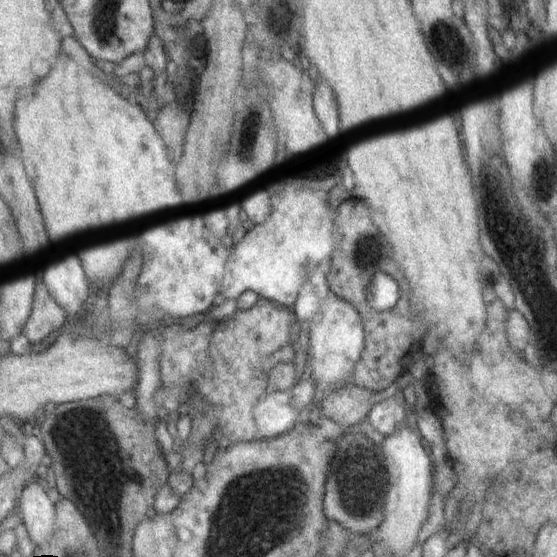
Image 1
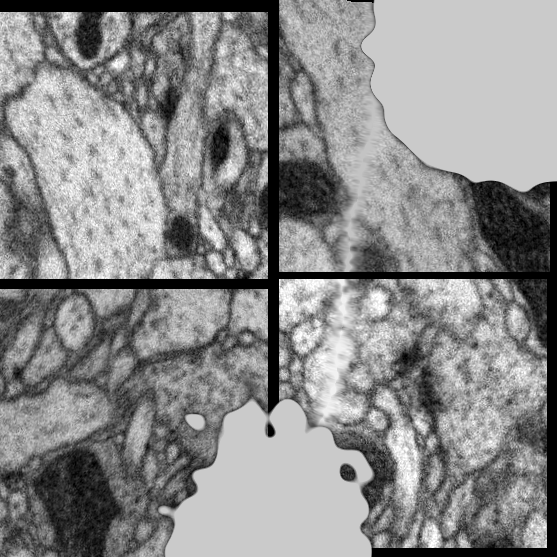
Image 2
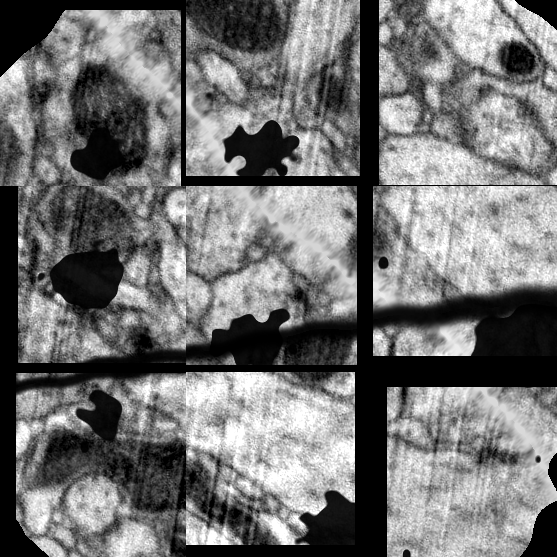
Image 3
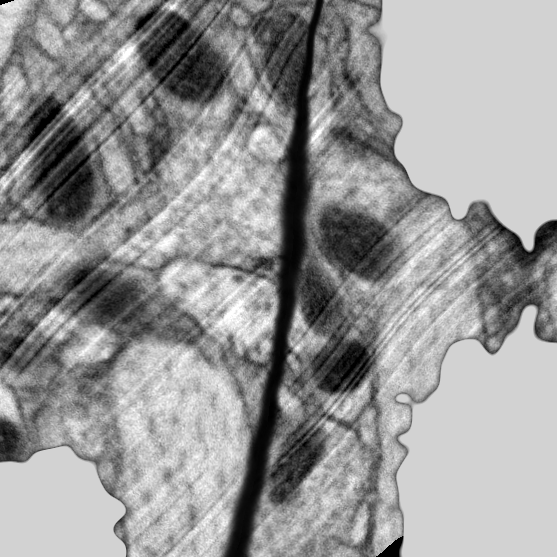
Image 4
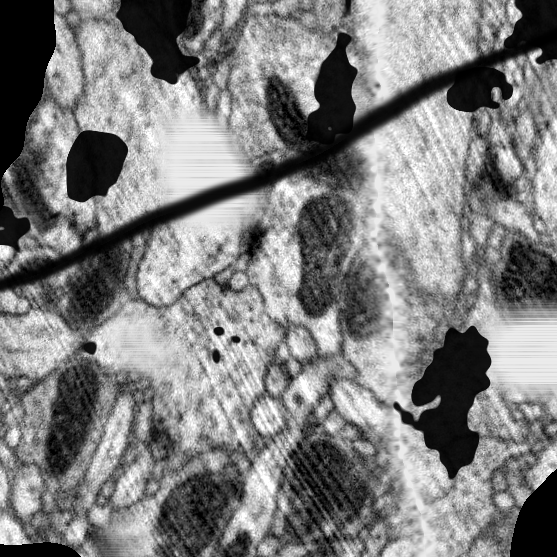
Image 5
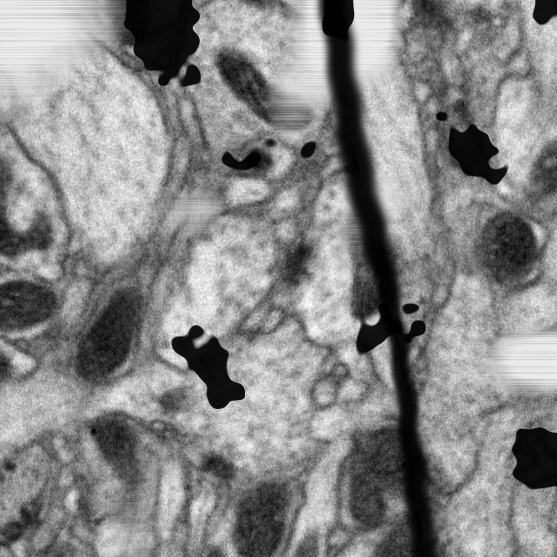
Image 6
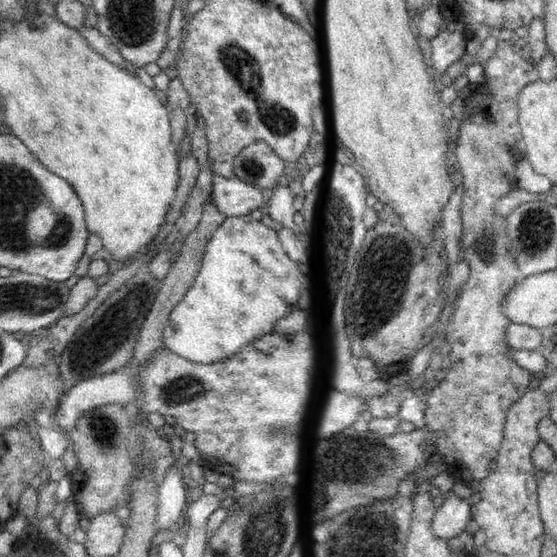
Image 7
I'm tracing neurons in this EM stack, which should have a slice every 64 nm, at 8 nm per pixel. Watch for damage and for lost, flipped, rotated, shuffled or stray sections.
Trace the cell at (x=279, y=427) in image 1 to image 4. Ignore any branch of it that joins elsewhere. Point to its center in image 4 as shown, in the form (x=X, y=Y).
(x=263, y=140)

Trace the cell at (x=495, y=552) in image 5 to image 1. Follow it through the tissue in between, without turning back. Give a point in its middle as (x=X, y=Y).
(x=553, y=550)

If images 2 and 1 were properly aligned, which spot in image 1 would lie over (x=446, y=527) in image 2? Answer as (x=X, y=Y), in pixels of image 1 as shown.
(x=455, y=536)

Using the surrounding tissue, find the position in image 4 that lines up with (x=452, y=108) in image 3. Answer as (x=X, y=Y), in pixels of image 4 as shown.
(x=64, y=391)

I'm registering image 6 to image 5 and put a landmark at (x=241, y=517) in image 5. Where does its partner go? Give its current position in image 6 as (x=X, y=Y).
(x=308, y=511)

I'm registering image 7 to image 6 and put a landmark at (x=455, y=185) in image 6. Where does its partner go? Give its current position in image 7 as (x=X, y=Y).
(x=477, y=177)

